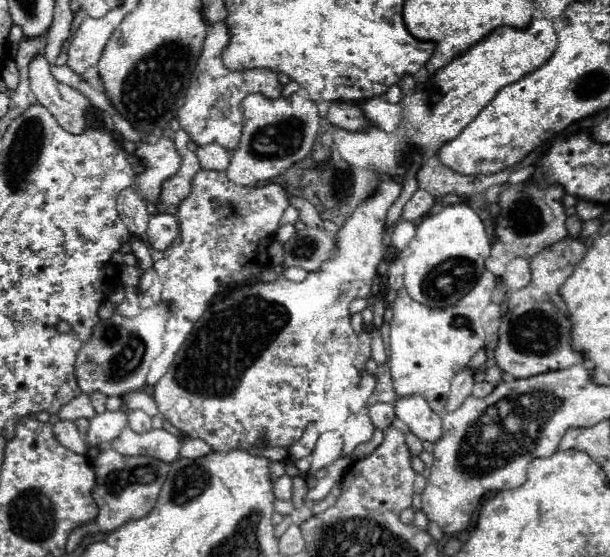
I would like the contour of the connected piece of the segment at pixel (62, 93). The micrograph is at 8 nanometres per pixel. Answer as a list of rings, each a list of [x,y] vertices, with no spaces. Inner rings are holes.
[[[36,55],[28,65],[30,75],[30,89],[36,95],[38,103],[42,103],[54,119],[62,125],[62,129],[70,133],[82,133],[86,129],[86,111],[92,103],[76,89],[58,83],[52,73],[50,65],[44,55]]]

